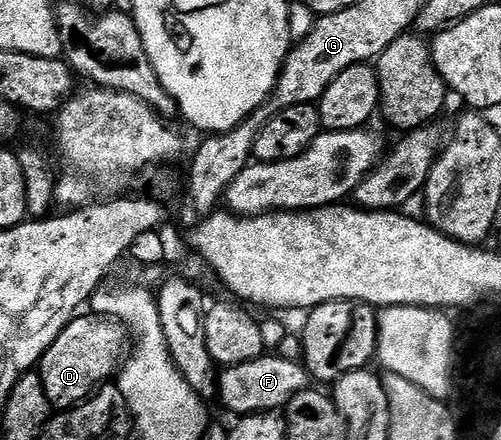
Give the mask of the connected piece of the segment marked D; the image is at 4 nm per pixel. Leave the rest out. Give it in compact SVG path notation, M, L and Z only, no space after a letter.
M91 311L85 313L85 317L77 315L72 318L70 324L58 335L58 339L50 343L38 366L40 378L46 387L48 402L57 410L64 409L60 411L79 406L97 392L96 385L103 386L108 383L103 381L108 381L111 377L113 380L119 374L130 349L130 334L121 321L116 321L113 317L101 317L99 313Z

